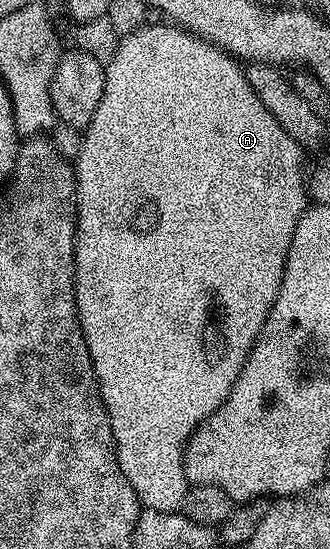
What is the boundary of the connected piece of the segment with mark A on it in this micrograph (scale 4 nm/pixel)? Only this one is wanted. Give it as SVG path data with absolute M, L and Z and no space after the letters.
M147 24L145 27L137 29L134 33L125 34L119 40L114 57L105 66L106 82L104 83L104 95L100 99L100 107L96 107L96 115L92 115L92 123L82 134L80 155L73 162L75 216L74 302L78 308L78 322L82 328L82 334L86 340L90 358L92 359L94 374L98 380L98 390L102 396L104 407L108 411L108 419L110 420L112 435L114 436L114 449L118 452L120 471L124 471L124 479L128 479L128 483L132 483L132 491L136 491L139 502L145 508L172 513L181 510L182 500L188 488L188 482L184 475L184 459L182 458L188 439L194 434L199 423L204 419L208 419L208 415L215 413L224 403L224 399L228 399L228 395L232 391L232 387L236 383L240 371L246 366L248 355L252 351L252 347L256 343L256 339L268 319L268 311L272 311L272 303L276 303L276 295L278 294L278 288L284 275L284 267L286 266L286 256L292 247L292 235L300 223L302 214L308 208L308 173L307 170L302 170L302 156L304 156L302 146L298 144L298 140L295 137L288 135L288 131L284 131L284 127L280 127L280 123L274 118L272 111L268 111L268 107L264 107L264 103L248 83L245 68L231 54L223 52L221 49L211 45L209 41L203 41L202 38L195 37L193 33L181 27L175 27L173 24L162 24L166 25Z

